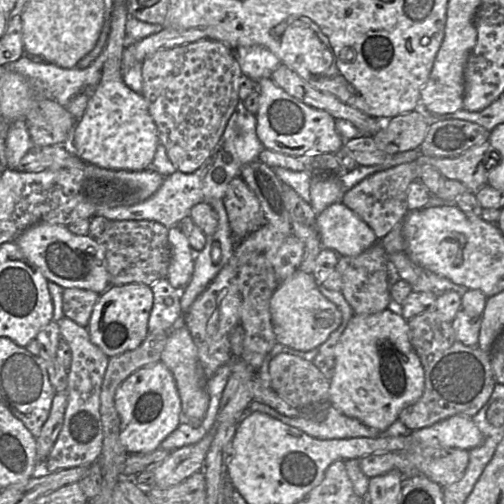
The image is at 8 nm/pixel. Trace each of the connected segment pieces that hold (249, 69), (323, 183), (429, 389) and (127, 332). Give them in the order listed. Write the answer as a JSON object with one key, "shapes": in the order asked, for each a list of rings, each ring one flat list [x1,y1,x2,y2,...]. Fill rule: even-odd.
{"shapes":[[[240,46,237,51,237,61,242,73,254,82,262,78,270,78,281,61,269,49,263,46]],[[313,175,310,186,311,207,318,215,328,206,336,202,342,202,342,198,347,191,340,179,340,175]],[[436,311,411,318,408,329,409,341,424,370,424,389,415,403,400,412,398,419,413,431,453,415,474,416,488,401,497,383,489,353,477,346,463,345,456,339,452,323,442,320]],[[129,283,110,286,95,304,87,329,91,341,109,358,136,349,148,335,148,322,154,301,151,286]]]}

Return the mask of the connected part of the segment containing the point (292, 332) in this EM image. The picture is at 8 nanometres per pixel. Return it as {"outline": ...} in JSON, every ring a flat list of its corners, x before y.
{"outline":[[300,269,276,289,271,298,270,311,278,343,299,351,319,348,342,322,340,310,322,295,313,273]]}

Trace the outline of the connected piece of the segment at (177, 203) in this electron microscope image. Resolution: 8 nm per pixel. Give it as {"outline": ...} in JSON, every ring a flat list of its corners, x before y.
{"outline":[[240,100,230,117,225,131,218,144,203,163,192,173,177,170,165,177,161,187,148,199,131,206,118,206,104,210,100,216,108,220,150,220,156,221,171,228,190,215,192,207,206,202,207,199,223,199,230,181,240,176,243,166,258,160,260,153,265,149,256,132,257,119,247,110]]}

